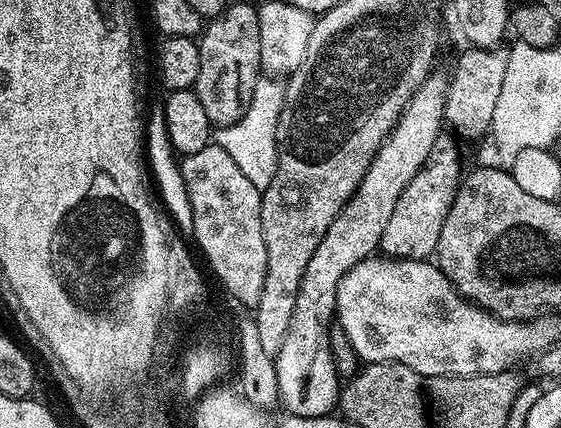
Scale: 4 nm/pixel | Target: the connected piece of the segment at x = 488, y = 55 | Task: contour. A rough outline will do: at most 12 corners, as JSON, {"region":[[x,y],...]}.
{"region":[[469,47],[449,77],[444,124],[492,130],[509,49]]}

